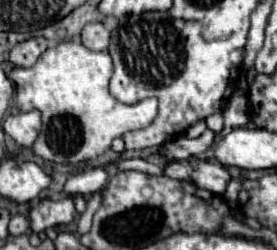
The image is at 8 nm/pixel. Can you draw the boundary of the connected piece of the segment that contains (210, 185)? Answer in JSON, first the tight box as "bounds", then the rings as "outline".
{"bounds":[191,159,231,195],"outline":[[[197,159],[193,163],[193,169],[191,169],[191,181],[201,189],[223,195],[227,183],[231,181],[231,177],[229,177],[229,173],[227,173],[227,169],[223,165]]]}

